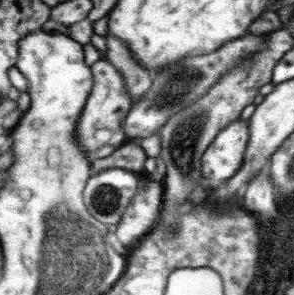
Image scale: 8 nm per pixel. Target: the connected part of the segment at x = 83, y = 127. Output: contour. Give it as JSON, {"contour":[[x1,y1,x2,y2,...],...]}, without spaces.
{"contour":[[101,58,92,66,96,84,93,86,92,94,84,108,82,118,79,120,79,127,76,132,81,140,81,146,85,148,85,152,89,152,89,156,93,156,95,160,97,150,103,146,121,147,127,138,124,132,124,123,127,114,132,108,132,102,127,95,127,88,123,82,123,76,119,74,119,70,115,66,111,66,105,58]]}

